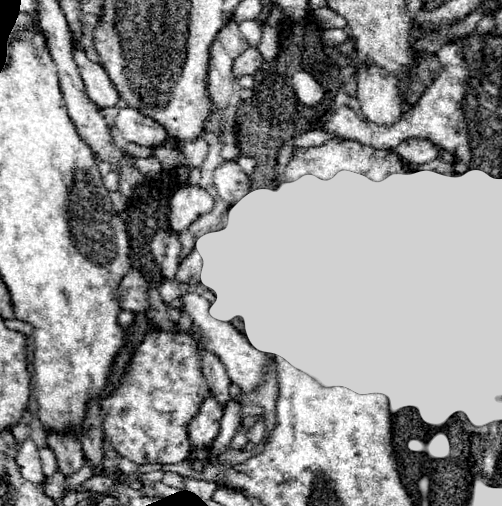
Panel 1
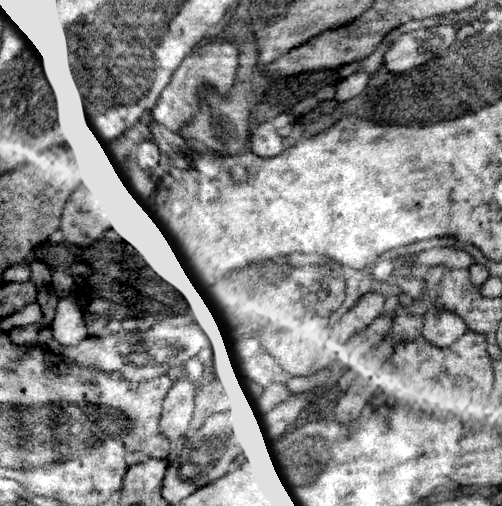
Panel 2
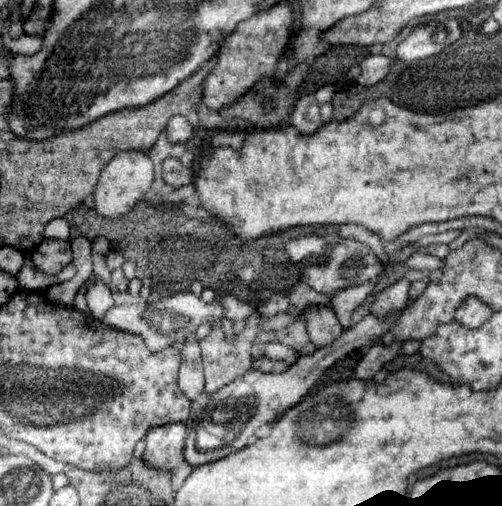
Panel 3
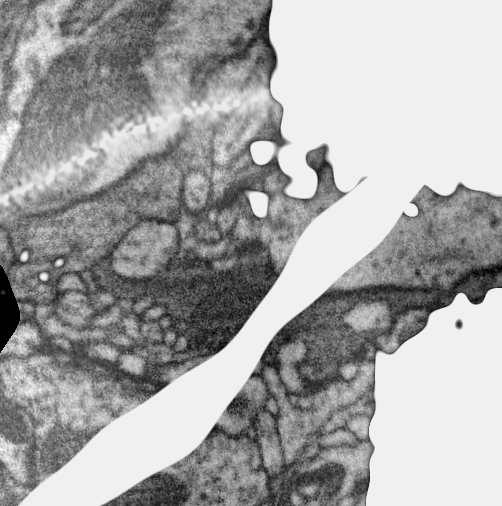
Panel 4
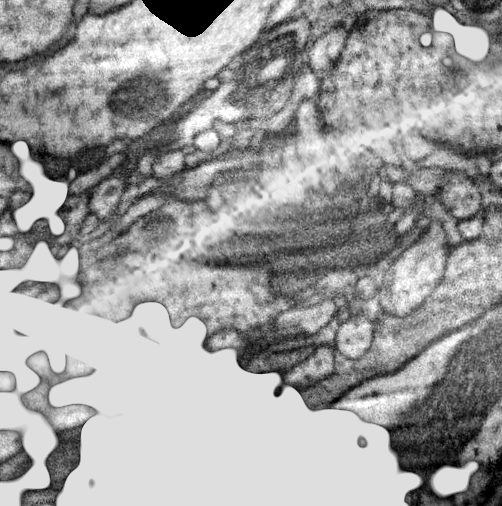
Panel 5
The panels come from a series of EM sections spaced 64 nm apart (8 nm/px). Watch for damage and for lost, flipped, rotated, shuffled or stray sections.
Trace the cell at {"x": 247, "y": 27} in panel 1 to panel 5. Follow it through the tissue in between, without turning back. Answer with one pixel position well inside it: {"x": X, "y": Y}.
{"x": 415, "y": 146}

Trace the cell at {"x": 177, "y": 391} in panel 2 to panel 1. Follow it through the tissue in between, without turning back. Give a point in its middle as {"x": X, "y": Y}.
{"x": 132, "y": 127}

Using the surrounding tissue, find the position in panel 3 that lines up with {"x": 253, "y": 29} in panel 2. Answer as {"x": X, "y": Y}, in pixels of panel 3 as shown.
{"x": 300, "y": 0}

